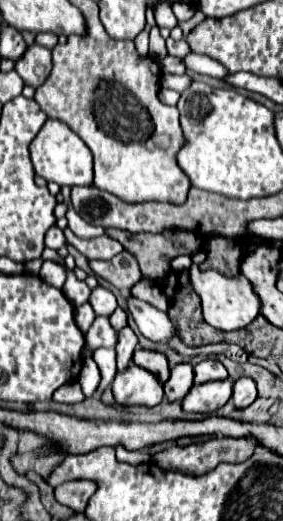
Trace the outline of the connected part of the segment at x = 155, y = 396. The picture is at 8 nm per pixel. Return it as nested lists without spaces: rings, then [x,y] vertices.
[[[130,364],[124,372],[116,374],[112,392],[122,406],[156,406],[164,400],[160,380],[136,364]]]

